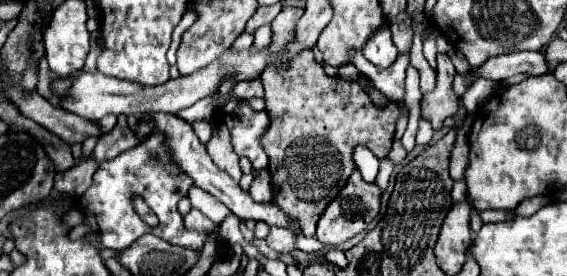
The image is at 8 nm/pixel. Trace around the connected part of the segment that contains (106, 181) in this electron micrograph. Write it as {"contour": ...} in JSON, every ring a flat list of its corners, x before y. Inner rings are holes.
{"contour":[[153,134,143,144,119,154,115,160,101,162,99,170,93,176,93,184,81,196,79,204,83,212,95,214,105,248,119,252,129,248,143,234,155,234,175,246,203,250,205,242,211,236,187,230,183,224,183,216,177,210,177,202,187,196,187,190,191,186,193,186,193,180,171,158,171,152,167,150,167,144,165,144,165,136],[135,196,141,196,149,204,149,208,157,214,159,218,157,226,149,226,139,218,133,206]]}

